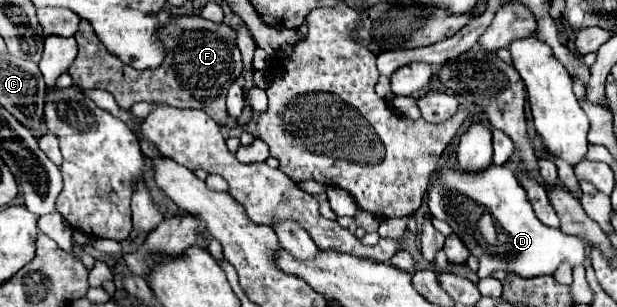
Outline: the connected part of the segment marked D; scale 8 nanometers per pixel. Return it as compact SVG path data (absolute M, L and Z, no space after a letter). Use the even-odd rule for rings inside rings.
M445 165L439 171L439 181L429 189L429 209L435 219L447 221L469 253L477 257L479 277L489 277L495 271L519 277L553 275L561 263L569 263L571 267L585 263L585 243L575 235L565 235L561 229L543 225L537 219L525 189L507 167L491 165L485 173L469 177L457 173L455 167ZM483 215L491 215L495 233L483 235L479 231L479 219Z

